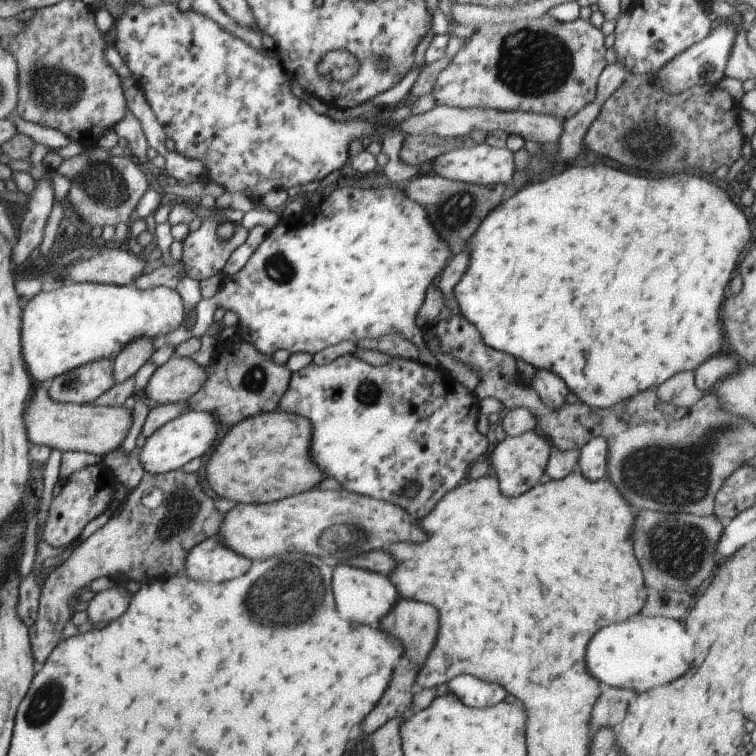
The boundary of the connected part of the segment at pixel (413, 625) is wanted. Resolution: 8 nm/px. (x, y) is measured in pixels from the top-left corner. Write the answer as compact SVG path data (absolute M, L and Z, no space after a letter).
M399 597L398 602L394 604L394 608L380 620L378 627L402 642L404 656L402 656L400 664L394 668L392 678L390 678L388 683L388 688L382 694L382 698L376 704L376 708L362 722L362 728L364 728L362 732L366 732L366 734L378 730L378 728L394 717L403 716L404 712L410 708L411 697L417 687L416 677L420 670L422 670L422 665L426 662L427 656L432 652L434 644L436 644L438 612L432 606L428 606L428 604L420 604L420 602Z

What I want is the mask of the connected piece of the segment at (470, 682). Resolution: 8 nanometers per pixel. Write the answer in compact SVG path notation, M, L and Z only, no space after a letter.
M458 675L447 682L448 694L471 709L485 709L504 703L507 692L500 684L490 684L472 675Z

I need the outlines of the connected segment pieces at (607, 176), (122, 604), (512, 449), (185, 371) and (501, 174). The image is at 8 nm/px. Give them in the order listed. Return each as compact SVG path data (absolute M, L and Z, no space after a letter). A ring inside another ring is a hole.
M606 164L570 166L556 176L526 184L482 220L469 241L471 263L455 286L454 296L461 308L461 316L474 324L486 346L510 354L517 360L524 360L535 369L558 374L562 380L566 380L566 386L578 396L580 402L596 408L608 408L652 386L660 386L678 373L695 372L714 354L724 352L718 310L724 298L724 288L738 264L738 256L746 248L748 240L752 240L750 232L750 222L747 222L744 212L732 198L722 188L700 176L680 172L666 178L644 178Z
M120 586L100 591L88 602L87 615L93 623L112 622L126 612L130 596L129 590Z
M532 430L518 436L507 436L500 441L491 454L490 462L496 472L495 476L498 478L502 494L504 496L520 496L522 492L530 490L532 486L542 482L545 479L546 464L548 464L553 449L554 447L550 446L546 438Z
M174 353L148 380L146 396L161 405L181 404L202 388L207 376L205 368L194 360Z
M480 143L471 147L456 145L446 153L439 154L434 162L432 172L443 176L443 179L474 183L477 185L490 186L492 184L506 185L515 172L514 153L507 147L498 148Z

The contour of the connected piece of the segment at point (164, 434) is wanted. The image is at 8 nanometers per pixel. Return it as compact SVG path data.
M202 410L182 414L182 416L171 420L162 428L158 428L150 438L146 439L144 448L137 450L140 464L144 466L145 472L152 472L152 474L178 470L190 460L200 458L206 454L206 450L210 450L210 446L212 446L212 442L216 438L216 432L218 432L217 427L218 420L210 412Z

